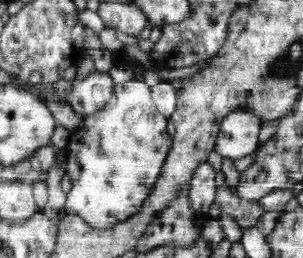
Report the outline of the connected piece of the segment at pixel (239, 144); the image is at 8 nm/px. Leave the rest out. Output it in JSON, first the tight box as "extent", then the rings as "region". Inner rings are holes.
{"extent":[214,111,262,161],"region":[[[232,111],[223,118],[214,149],[218,149],[222,158],[233,161],[244,158],[256,150],[262,126],[260,117],[252,111]]]}

